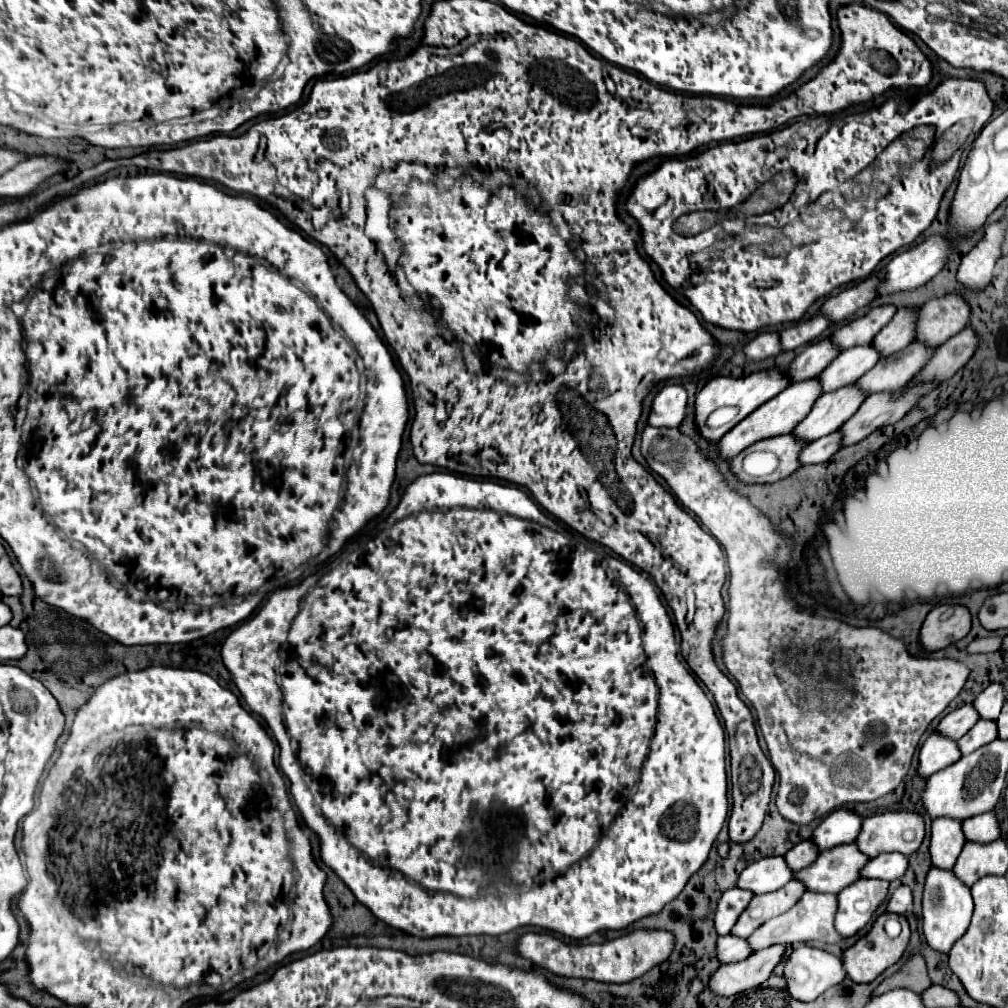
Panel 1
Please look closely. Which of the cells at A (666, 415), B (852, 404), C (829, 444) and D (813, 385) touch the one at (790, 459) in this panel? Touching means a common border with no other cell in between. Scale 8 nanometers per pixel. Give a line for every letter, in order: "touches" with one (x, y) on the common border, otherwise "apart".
A: apart
B: touches (799, 437)
C: touches (800, 452)
D: touches (759, 440)

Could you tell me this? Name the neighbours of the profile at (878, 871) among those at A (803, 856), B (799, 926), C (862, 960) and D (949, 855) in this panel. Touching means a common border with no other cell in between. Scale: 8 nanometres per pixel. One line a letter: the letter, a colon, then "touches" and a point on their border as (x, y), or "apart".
A: apart
B: apart
C: apart
D: apart

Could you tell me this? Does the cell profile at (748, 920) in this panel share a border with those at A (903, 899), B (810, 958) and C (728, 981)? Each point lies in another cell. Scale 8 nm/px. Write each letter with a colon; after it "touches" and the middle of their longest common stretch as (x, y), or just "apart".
A: apart
B: apart
C: apart

